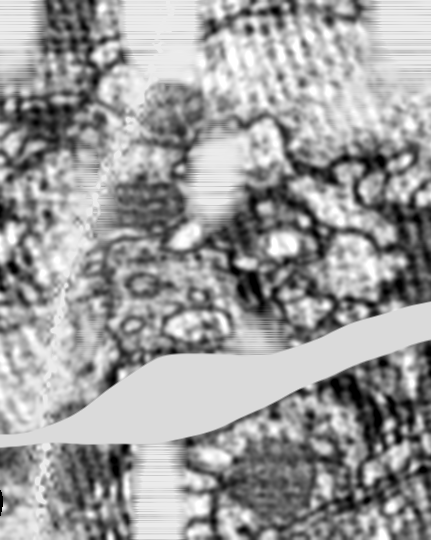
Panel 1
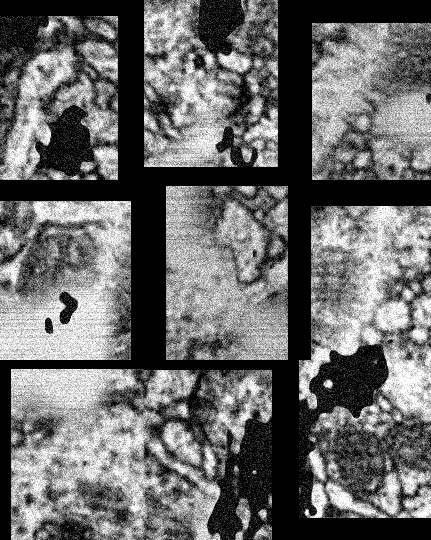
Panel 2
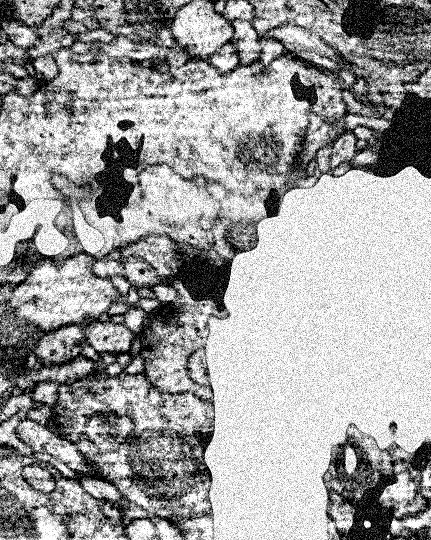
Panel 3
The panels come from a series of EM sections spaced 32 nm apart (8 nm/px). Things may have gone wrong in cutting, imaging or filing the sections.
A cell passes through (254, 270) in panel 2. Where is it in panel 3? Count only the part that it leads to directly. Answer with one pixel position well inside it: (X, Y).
(195, 23)

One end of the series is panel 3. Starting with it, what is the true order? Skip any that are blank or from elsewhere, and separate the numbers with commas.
3, 1, 2

